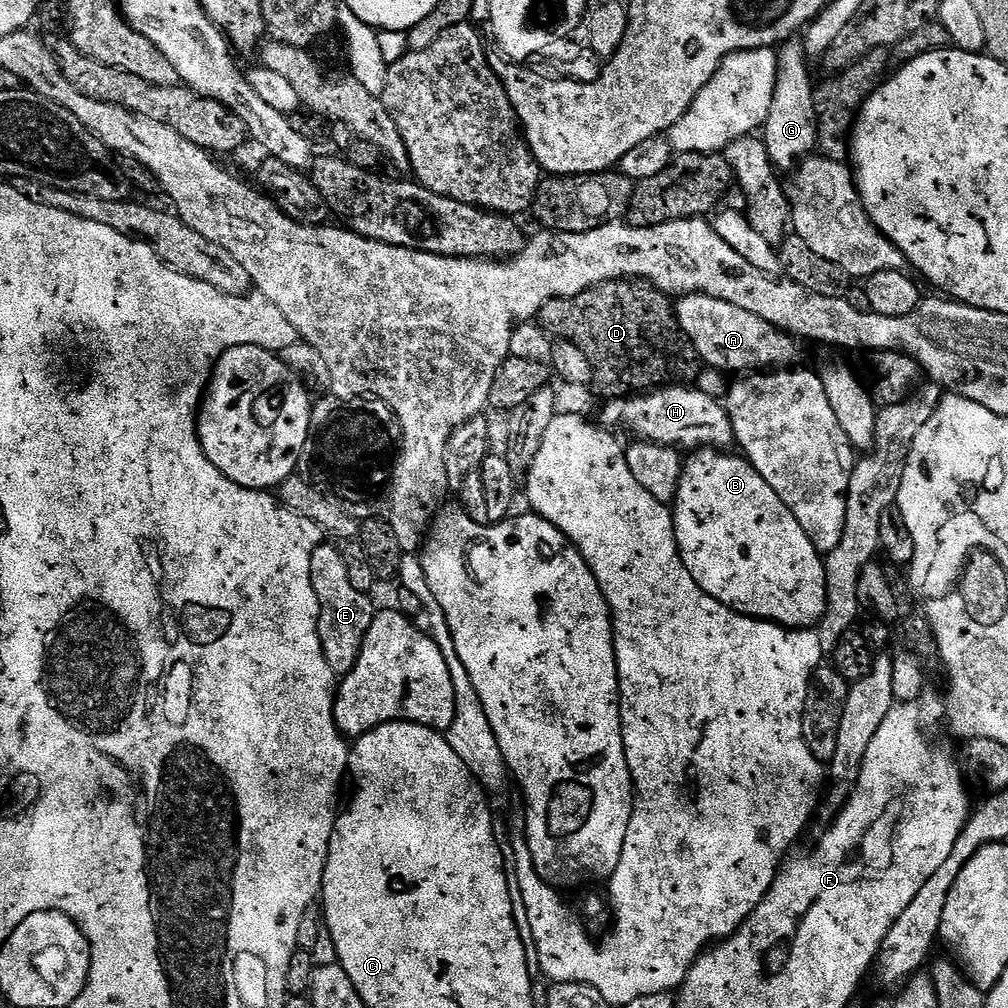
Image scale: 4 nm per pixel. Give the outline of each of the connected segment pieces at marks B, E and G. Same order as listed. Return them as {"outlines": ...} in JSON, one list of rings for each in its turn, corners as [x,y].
{"outlines":[[[[701,448],[684,460],[684,473],[676,491],[674,519],[676,541],[690,578],[718,602],[756,620],[771,620],[783,628],[812,628],[819,625],[826,610],[825,557],[806,538],[798,518],[790,514],[786,502],[774,494],[774,486],[754,470],[743,455],[718,448]]],[[[322,542],[314,550],[310,558],[310,578],[314,586],[314,594],[318,594],[318,634],[322,642],[322,650],[326,654],[326,662],[337,677],[343,678],[358,662],[358,654],[362,650],[362,642],[372,625],[374,609],[371,595],[354,590],[354,582],[350,582],[348,567],[344,561],[344,553],[335,543]]],[[[796,38],[786,40],[779,49],[776,58],[778,74],[774,86],[774,102],[762,129],[764,145],[770,154],[772,165],[777,170],[795,169],[801,160],[817,151],[818,122],[812,97],[814,79],[812,80],[812,72],[808,69],[808,56],[798,41]]]]}

